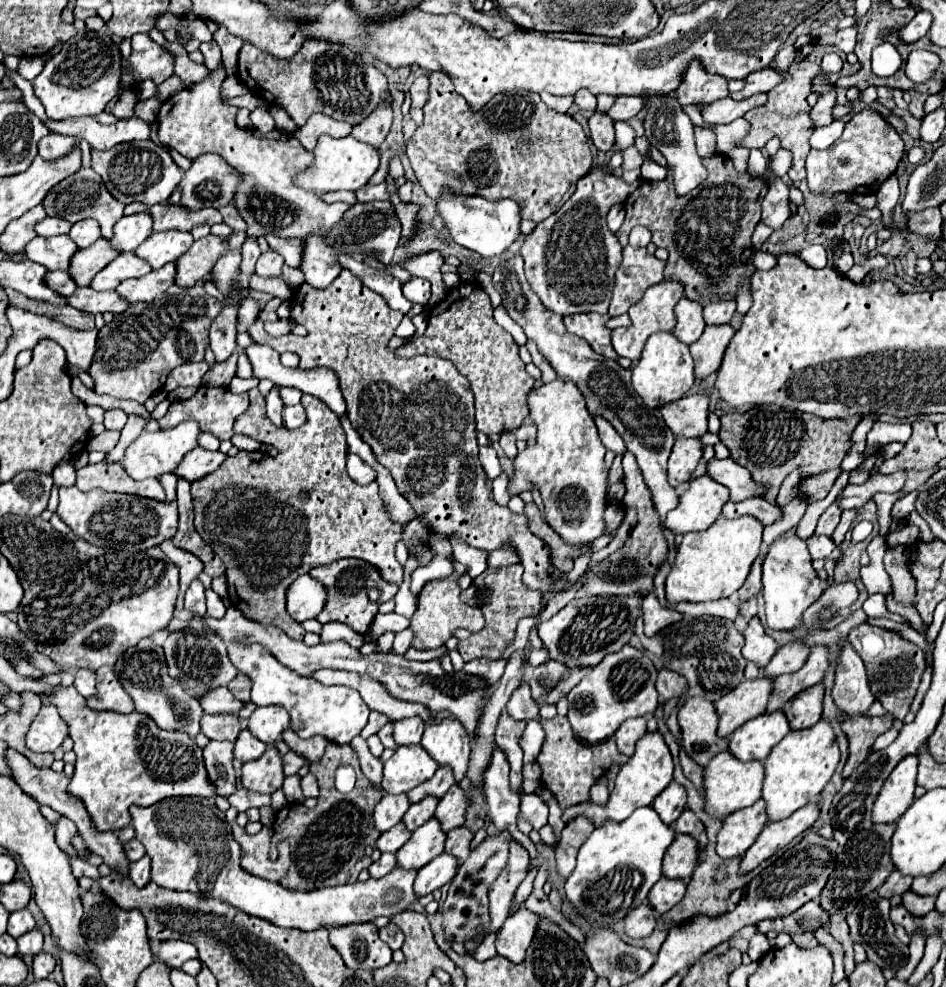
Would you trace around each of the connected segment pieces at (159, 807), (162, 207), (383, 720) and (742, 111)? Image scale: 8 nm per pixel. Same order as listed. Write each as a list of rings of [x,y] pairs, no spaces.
[[[174,797],[150,807],[130,807],[136,839],[146,847],[152,859],[152,881],[164,889],[190,891],[206,899],[220,899],[232,907],[266,919],[280,927],[298,927],[304,931],[322,925],[366,923],[378,915],[392,917],[412,905],[418,895],[414,891],[416,871],[394,869],[380,879],[356,881],[340,887],[324,887],[316,891],[292,891],[280,883],[264,881],[246,873],[238,863],[240,845],[232,839],[230,823],[214,805],[214,799]]]
[[[156,203],[150,207],[152,219],[154,219],[154,231],[166,231],[166,229],[180,229],[190,231],[198,225],[214,225],[222,221],[222,215],[218,209],[200,209],[200,211],[188,211],[186,207],[172,205],[172,203]]]
[[[370,711],[368,723],[366,723],[366,727],[362,729],[362,733],[360,733],[360,735],[362,735],[364,739],[368,739],[370,735],[378,733],[378,731],[388,723],[388,721],[390,721],[390,719],[388,719],[386,715],[380,715],[378,711]]]
[[[766,93],[760,95],[752,95],[744,101],[734,101],[732,97],[728,99],[718,99],[716,103],[710,103],[708,107],[704,107],[702,117],[708,125],[718,125],[718,123],[732,123],[738,117],[744,117],[750,109],[764,105],[766,103]]]

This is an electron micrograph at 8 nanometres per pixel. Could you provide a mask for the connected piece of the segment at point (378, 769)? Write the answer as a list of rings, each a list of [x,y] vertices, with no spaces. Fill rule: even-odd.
[[[358,735],[356,739],[352,739],[350,747],[356,751],[362,772],[372,783],[376,783],[376,787],[380,787],[380,779],[382,779],[382,763],[380,759],[376,759],[368,749],[366,741],[362,741],[362,737]]]

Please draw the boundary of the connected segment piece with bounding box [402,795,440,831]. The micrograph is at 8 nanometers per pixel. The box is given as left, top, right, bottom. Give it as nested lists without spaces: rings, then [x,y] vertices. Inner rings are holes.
[[[432,795],[428,797],[428,799],[422,799],[420,803],[414,803],[414,805],[410,805],[410,809],[406,811],[406,815],[404,815],[404,825],[406,825],[406,829],[410,829],[410,831],[414,831],[416,827],[420,827],[422,823],[426,823],[430,817],[434,817],[434,811],[436,811],[436,803],[438,803],[440,799],[432,799]]]

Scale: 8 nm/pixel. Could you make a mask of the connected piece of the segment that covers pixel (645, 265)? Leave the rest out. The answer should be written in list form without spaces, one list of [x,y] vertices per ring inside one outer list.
[[[628,247],[624,251],[622,265],[616,271],[616,285],[612,291],[612,303],[608,313],[612,317],[628,313],[628,309],[642,299],[648,287],[664,279],[664,267],[666,261],[648,255],[646,249]]]

